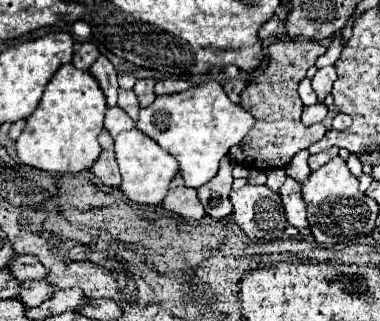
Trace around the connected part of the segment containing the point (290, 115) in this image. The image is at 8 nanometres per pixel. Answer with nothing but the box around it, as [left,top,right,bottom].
[229,40,327,170]

